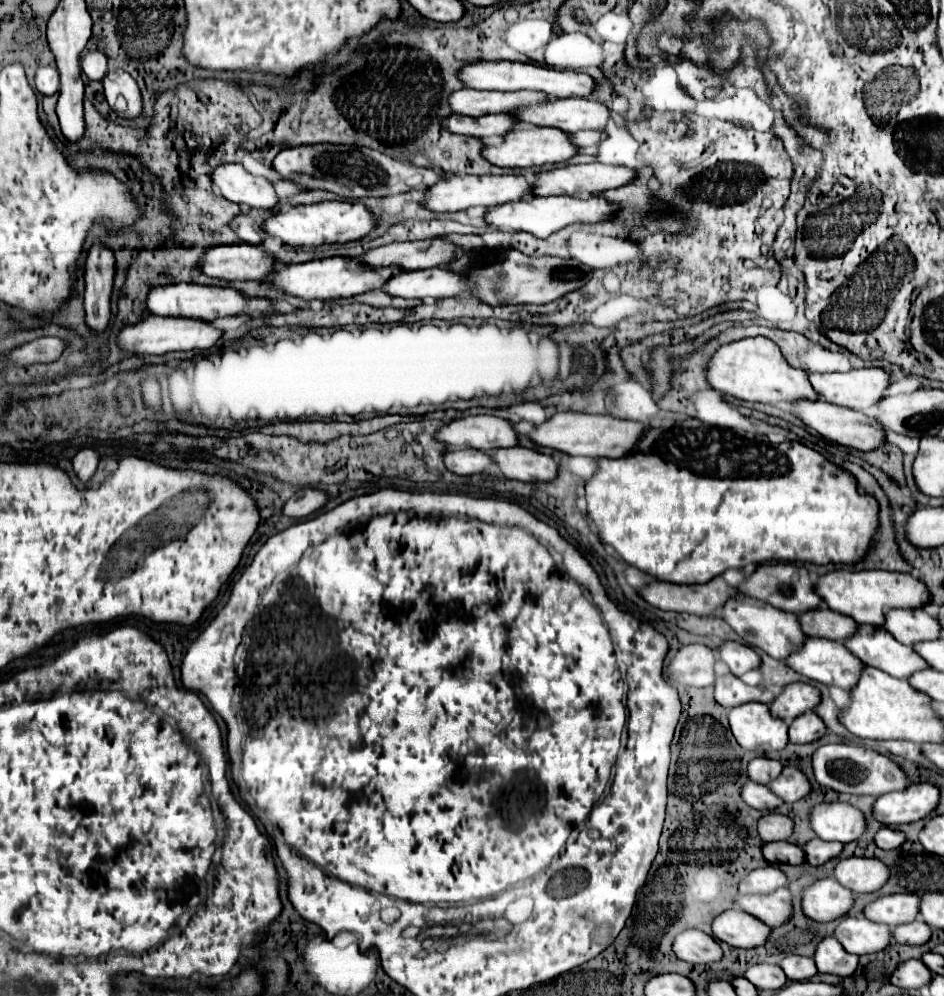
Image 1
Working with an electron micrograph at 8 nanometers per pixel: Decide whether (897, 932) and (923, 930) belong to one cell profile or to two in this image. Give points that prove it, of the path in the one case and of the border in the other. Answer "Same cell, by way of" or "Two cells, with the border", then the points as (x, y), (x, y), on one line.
Same cell, by way of (910, 933)

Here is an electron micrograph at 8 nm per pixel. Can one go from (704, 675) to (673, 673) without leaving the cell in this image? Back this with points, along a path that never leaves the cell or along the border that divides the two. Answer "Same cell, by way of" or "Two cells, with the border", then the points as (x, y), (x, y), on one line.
Same cell, by way of (689, 678)

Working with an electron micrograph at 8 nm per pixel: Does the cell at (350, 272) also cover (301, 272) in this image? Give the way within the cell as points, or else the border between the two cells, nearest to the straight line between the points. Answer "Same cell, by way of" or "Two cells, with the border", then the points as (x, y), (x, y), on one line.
Same cell, by way of (324, 278)

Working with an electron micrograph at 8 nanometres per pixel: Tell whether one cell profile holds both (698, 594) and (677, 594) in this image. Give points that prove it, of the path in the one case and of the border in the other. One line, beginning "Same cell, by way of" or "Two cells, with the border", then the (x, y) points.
Same cell, by way of (689, 595)

